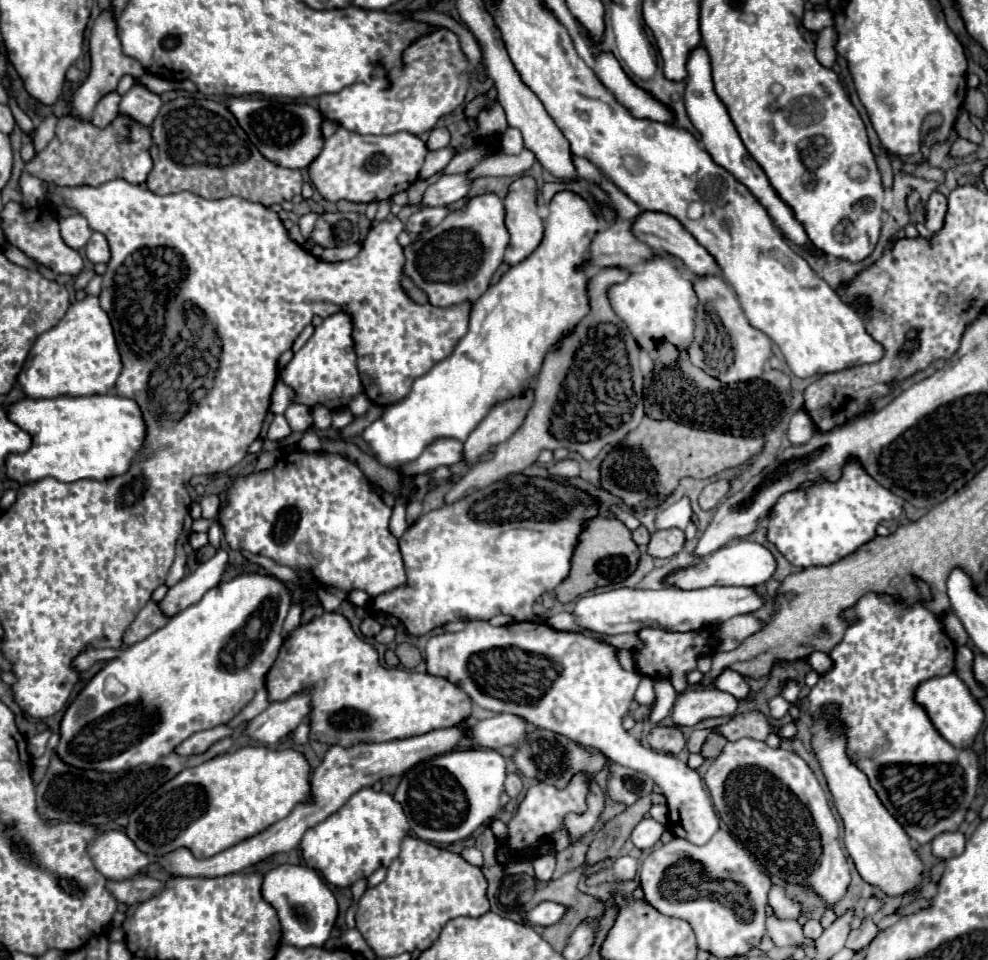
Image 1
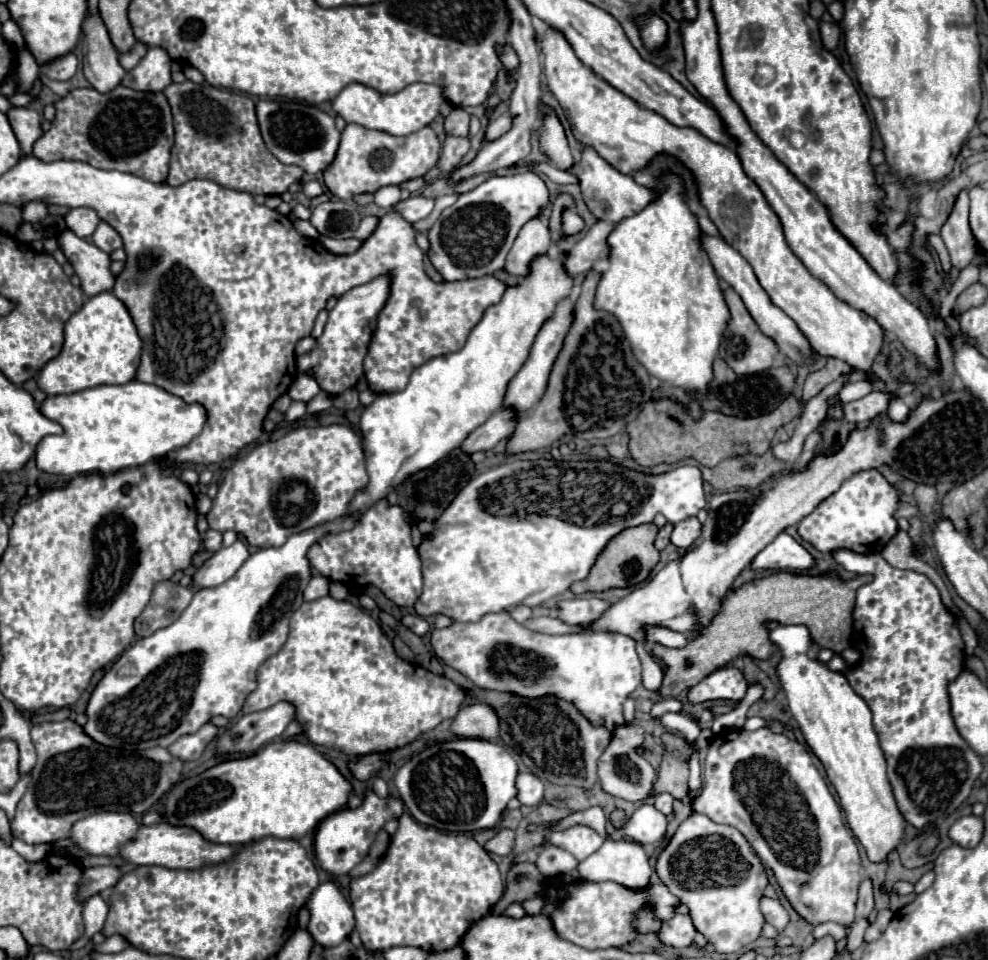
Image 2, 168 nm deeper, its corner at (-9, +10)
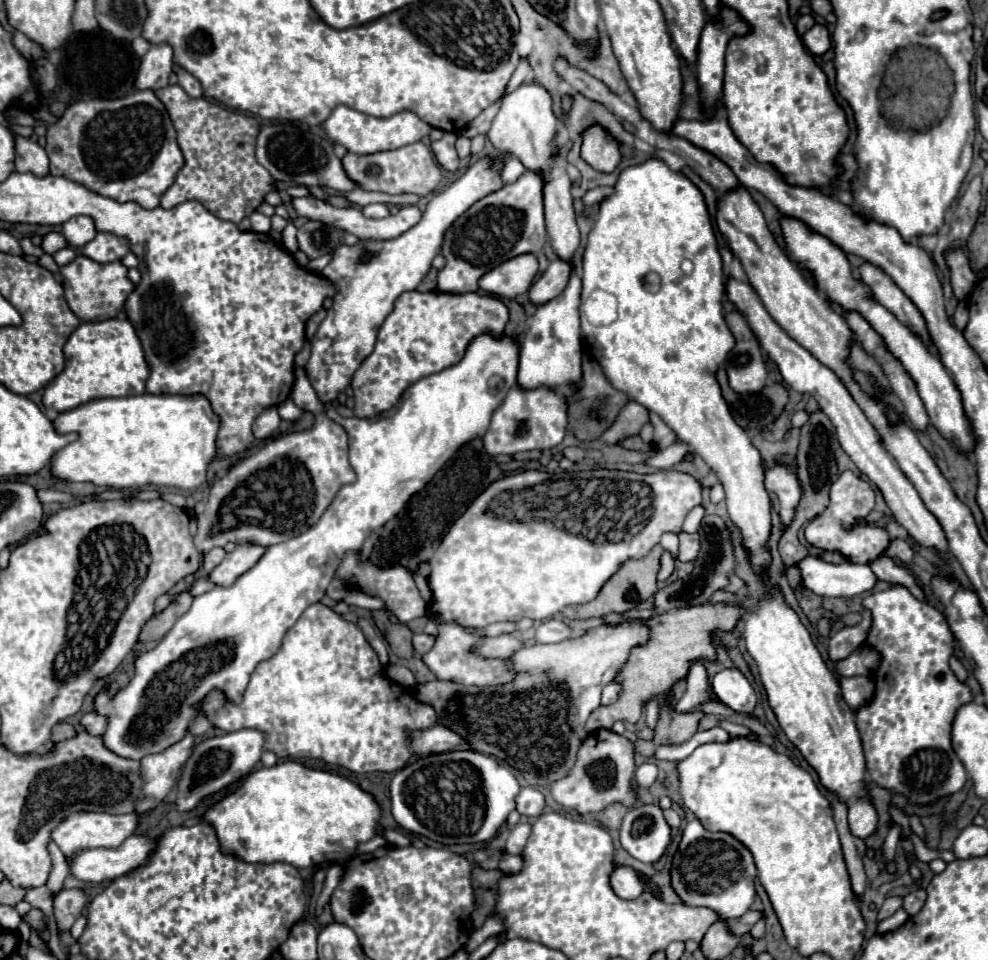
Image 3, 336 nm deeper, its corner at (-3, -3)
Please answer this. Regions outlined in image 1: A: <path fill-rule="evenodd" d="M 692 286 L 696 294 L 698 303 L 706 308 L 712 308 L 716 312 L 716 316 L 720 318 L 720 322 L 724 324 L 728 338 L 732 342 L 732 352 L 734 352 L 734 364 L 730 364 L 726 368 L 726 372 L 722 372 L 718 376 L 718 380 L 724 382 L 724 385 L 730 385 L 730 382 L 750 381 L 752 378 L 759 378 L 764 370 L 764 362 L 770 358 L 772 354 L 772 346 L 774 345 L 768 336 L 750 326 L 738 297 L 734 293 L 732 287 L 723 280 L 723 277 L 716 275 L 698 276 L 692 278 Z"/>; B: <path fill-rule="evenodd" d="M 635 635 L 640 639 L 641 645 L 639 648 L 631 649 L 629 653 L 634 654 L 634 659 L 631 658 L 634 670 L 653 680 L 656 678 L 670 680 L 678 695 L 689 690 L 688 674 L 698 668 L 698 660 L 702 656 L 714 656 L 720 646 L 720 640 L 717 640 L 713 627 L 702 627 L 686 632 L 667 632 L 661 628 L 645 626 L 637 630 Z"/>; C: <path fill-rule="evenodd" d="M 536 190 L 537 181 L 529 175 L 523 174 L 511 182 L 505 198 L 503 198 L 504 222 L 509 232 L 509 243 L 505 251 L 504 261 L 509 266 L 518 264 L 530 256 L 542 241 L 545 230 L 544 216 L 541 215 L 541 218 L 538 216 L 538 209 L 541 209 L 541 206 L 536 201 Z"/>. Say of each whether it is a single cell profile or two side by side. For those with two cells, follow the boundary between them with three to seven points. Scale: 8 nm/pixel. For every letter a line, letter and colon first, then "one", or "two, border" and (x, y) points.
A: one
B: one
C: one

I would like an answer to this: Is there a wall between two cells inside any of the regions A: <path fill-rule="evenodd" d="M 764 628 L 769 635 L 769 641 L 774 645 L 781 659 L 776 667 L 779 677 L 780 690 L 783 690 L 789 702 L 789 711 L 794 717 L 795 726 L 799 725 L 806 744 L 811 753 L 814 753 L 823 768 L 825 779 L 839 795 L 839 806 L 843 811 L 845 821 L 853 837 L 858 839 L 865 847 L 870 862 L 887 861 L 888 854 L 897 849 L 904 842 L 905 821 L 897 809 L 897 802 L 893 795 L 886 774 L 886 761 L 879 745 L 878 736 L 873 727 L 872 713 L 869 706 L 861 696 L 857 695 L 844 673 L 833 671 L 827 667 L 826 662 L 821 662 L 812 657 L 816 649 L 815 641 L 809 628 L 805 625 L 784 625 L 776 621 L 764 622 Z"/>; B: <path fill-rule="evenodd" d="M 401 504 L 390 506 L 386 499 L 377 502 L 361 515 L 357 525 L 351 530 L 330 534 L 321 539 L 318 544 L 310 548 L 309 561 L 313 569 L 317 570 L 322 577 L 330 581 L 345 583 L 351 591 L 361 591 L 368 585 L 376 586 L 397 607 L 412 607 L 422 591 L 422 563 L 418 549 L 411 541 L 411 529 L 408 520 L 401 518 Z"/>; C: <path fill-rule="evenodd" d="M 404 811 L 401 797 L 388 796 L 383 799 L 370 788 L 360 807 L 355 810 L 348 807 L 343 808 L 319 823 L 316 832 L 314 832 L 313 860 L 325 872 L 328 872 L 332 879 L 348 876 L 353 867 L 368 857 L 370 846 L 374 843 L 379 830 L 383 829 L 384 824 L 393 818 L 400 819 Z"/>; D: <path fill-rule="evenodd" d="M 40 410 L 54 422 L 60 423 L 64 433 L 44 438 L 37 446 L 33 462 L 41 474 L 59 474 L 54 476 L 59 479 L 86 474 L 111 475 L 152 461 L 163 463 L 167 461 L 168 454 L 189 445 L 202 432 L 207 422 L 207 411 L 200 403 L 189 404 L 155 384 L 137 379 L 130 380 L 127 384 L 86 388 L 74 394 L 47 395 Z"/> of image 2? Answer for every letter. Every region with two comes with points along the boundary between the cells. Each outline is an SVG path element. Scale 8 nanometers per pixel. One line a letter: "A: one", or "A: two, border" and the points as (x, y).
A: one
B: one
C: one
D: one

